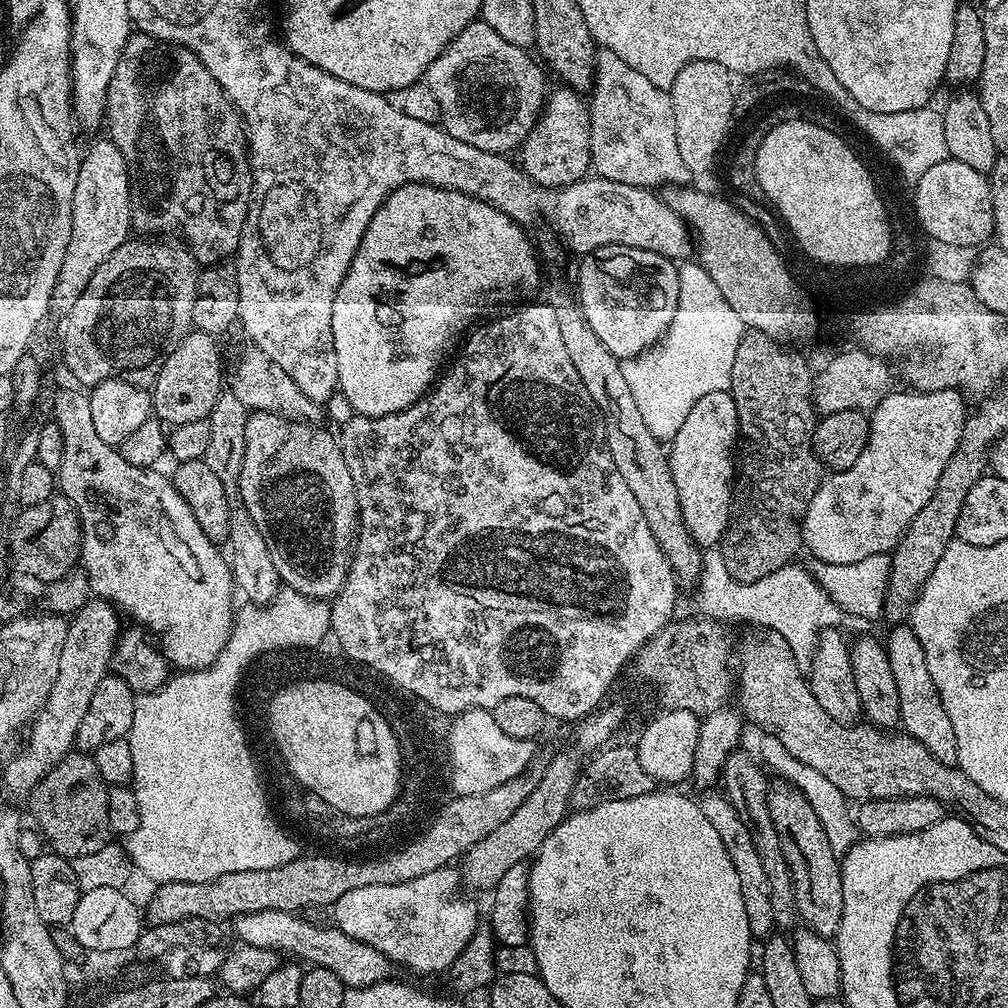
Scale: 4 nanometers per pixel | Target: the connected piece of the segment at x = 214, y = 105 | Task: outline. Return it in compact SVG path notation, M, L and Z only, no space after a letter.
M136 30L136 31L133 31L133 33L132 33L132 35L131 35L131 36L129 36L129 38L128 38L128 41L127 41L127 42L126 42L126 46L125 46L125 47L124 47L124 49L123 49L123 50L122 50L122 58L118 58L118 66L117 66L117 67L116 67L116 68L115 68L115 70L114 70L114 78L110 78L110 86L109 86L109 87L108 87L108 106L107 106L107 109L106 109L106 129L107 129L107 128L108 128L108 132L106 132L106 136L107 136L107 139L109 139L109 140L112 140L112 141L113 141L113 142L114 142L114 146L118 146L118 150L122 150L122 158L126 158L126 166L127 166L127 167L128 167L128 178L129 178L129 180L131 180L131 181L132 181L132 227L133 227L133 229L135 229L135 231L136 231L136 232L137 232L137 233L140 233L140 234L143 234L143 235L144 235L144 236L145 236L145 237L148 237L148 238L152 238L152 237L155 237L155 236L156 236L156 235L157 235L157 234L164 234L164 233L160 233L160 232L177 232L177 234L178 234L178 235L180 235L180 236L184 236L184 237L180 237L180 238L182 238L182 240L183 240L183 243L184 243L184 244L185 244L185 245L186 245L186 247L188 247L188 248L189 248L189 250L190 250L190 251L192 251L192 257L194 257L194 259L195 259L195 260L196 260L196 262L197 262L197 265L200 265L200 266L215 266L215 265L219 265L219 264L220 264L220 263L221 263L221 262L224 262L224 261L227 261L227 260L228 260L228 259L229 259L229 258L232 258L232 257L235 257L235 254L236 254L236 251L237 251L237 250L238 250L238 246L239 246L239 245L240 245L240 235L241 235L241 234L242 234L242 226L243 226L243 225L244 225L244 223L245 223L245 222L246 222L246 214L247 214L247 213L248 213L248 204L249 204L249 203L250 203L250 202L251 202L251 200L252 200L252 168L251 168L251 166L249 166L249 165L248 165L248 137L247 137L247 136L245 136L245 134L244 134L244 121L243 121L243 120L241 120L241 119L240 119L240 111L239 111L239 110L238 110L238 109L236 109L236 108L235 108L235 107L234 107L234 105L233 105L233 104L232 104L232 103L231 103L231 102L230 102L230 98L229 98L229 97L228 97L228 95L227 95L227 94L225 94L225 92L224 92L224 91L223 91L223 90L221 90L221 89L220 89L220 87L219 87L219 86L218 86L218 82L214 82L214 78L213 78L213 77L212 77L212 75L211 75L211 74L210 74L210 70L206 70L206 66L202 66L202 62L198 62L198 58L197 58L197 57L196 57L196 56L195 56L195 54L194 54L194 53L193 53L193 52L192 52L192 51L191 51L191 50L189 50L189 49L188 49L188 48L182 48L182 47L179 47L179 46L169 46L169 45L168 45L168 44L167 44L167 43L164 43L164 42L161 42L161 41L159 41L159 40L156 40L156 39L155 39L155 38L153 38L153 36L148 36L148 35L146 35L146 33L145 33L145 32L141 32L141 31L139 31L139 30Z

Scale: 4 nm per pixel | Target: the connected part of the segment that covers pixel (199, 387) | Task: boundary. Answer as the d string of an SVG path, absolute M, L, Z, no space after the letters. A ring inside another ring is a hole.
M195 330L189 331L181 338L179 346L168 355L166 362L162 362L162 370L158 370L156 381L152 383L150 389L155 419L168 426L209 419L222 391L222 385L220 385L220 348L216 342L218 340L215 335Z

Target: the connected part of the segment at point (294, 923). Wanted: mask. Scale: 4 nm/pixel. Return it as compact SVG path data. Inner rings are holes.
M258 910L254 914L242 914L234 920L237 941L240 944L277 950L282 954L289 952L292 955L289 957L305 965L330 970L338 974L338 978L348 990L363 990L366 986L389 979L390 962L381 952L374 950L374 946L358 942L358 938L350 938L350 934L340 928L315 924L304 916L307 915L286 910Z

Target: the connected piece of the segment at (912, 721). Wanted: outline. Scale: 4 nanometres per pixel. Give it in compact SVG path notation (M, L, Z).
M900 622L888 632L886 647L890 658L890 670L894 670L894 686L898 690L900 703L900 724L903 731L913 736L938 762L956 764L958 754L958 738L956 728L950 722L950 714L946 714L946 706L940 704L940 695L934 686L934 678L930 678L930 670L926 666L926 654L922 650L922 642L918 642L918 634L907 623Z

